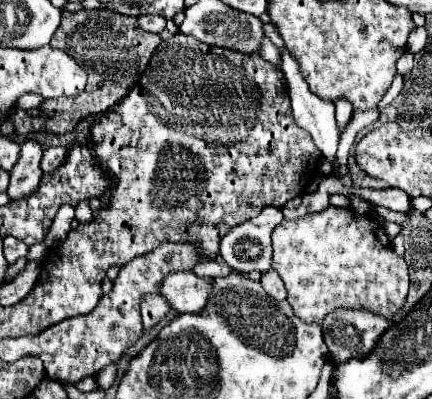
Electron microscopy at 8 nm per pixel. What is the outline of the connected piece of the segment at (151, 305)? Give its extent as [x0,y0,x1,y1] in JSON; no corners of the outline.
[140,293,172,331]

